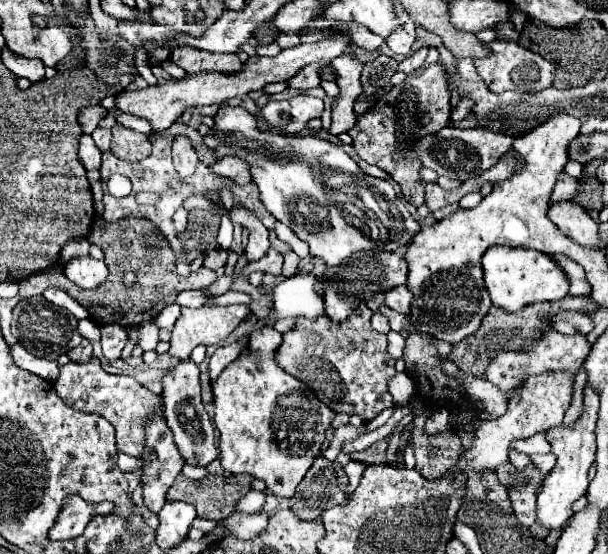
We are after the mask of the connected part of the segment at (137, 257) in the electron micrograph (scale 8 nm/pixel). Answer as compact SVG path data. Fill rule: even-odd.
M125 218L121 222L95 220L87 240L91 244L101 246L101 250L105 252L105 264L109 268L107 280L97 290L81 290L77 286L71 286L71 282L65 278L65 274L61 274L61 268L53 266L49 270L37 272L37 274L21 280L19 296L29 298L35 294L43 294L49 286L57 286L57 288L67 290L75 300L79 300L91 314L91 320L97 324L119 322L121 326L139 326L145 320L153 320L167 304L173 304L175 296L181 290L185 290L181 276L175 272L175 256L167 244L167 240L149 220L141 220L141 218ZM127 270L133 270L137 274L137 284L131 290L125 290L125 286L121 284L121 276ZM109 296L113 296L115 300L109 300ZM107 308L115 316L107 316Z

